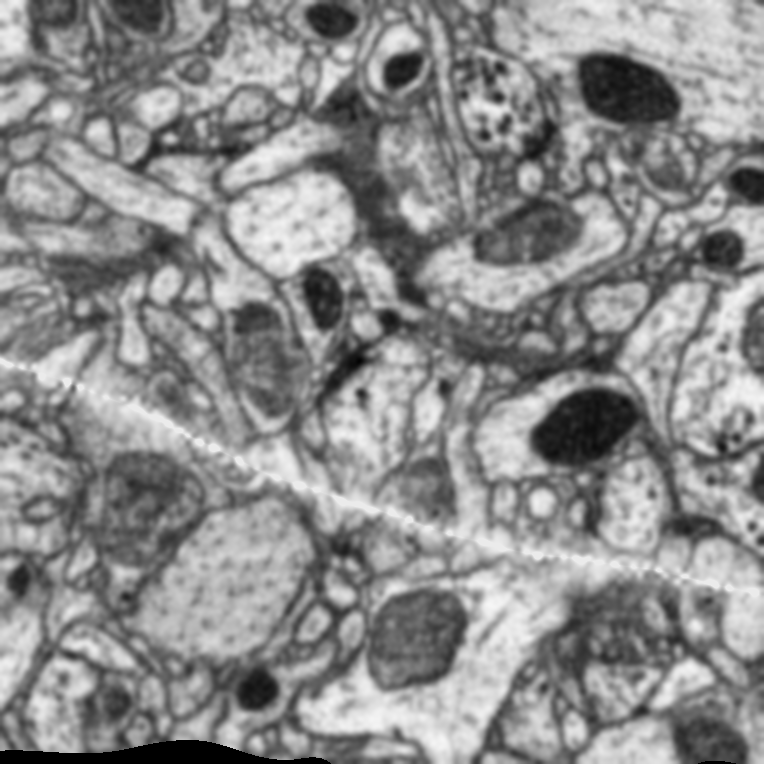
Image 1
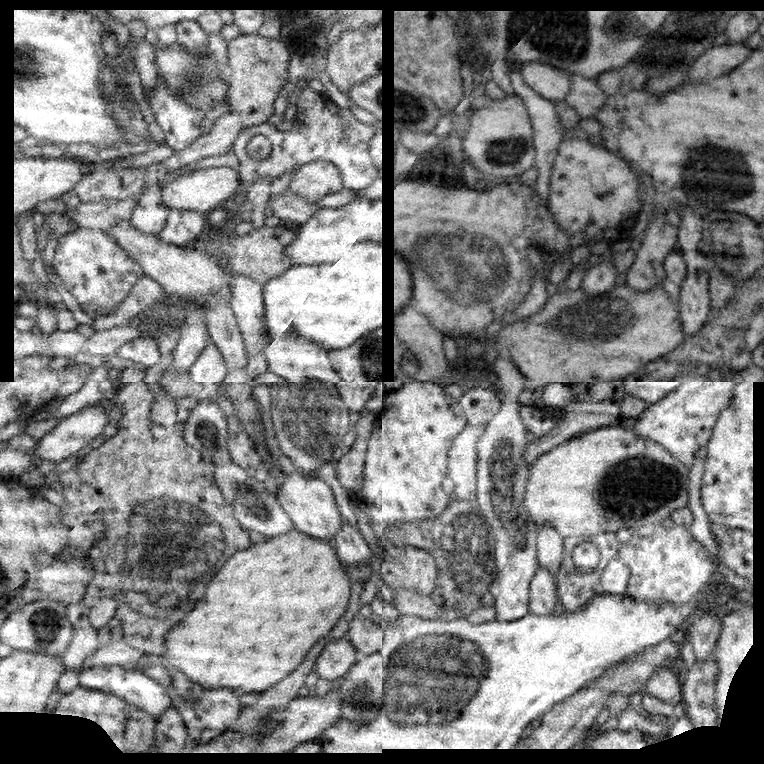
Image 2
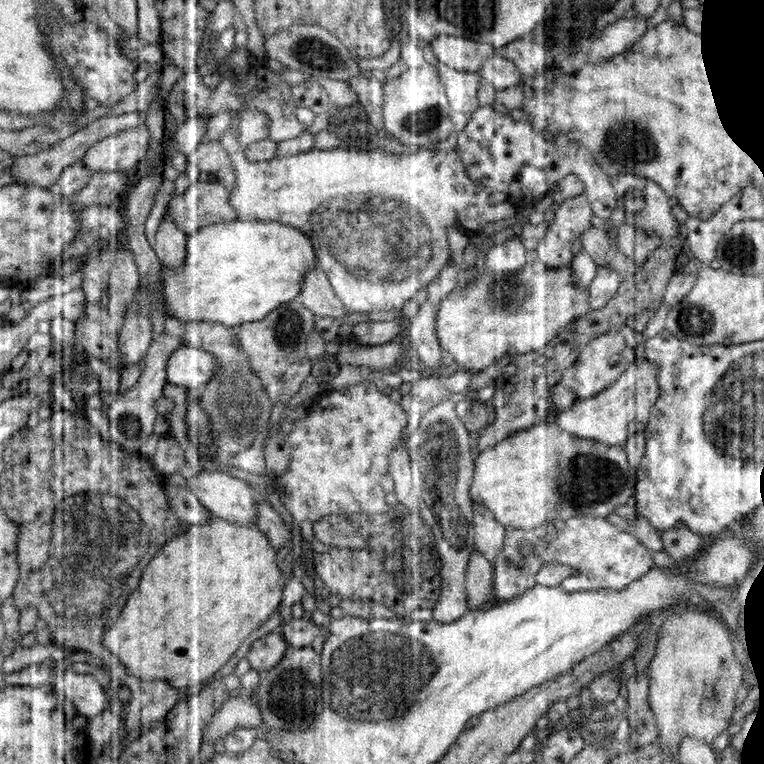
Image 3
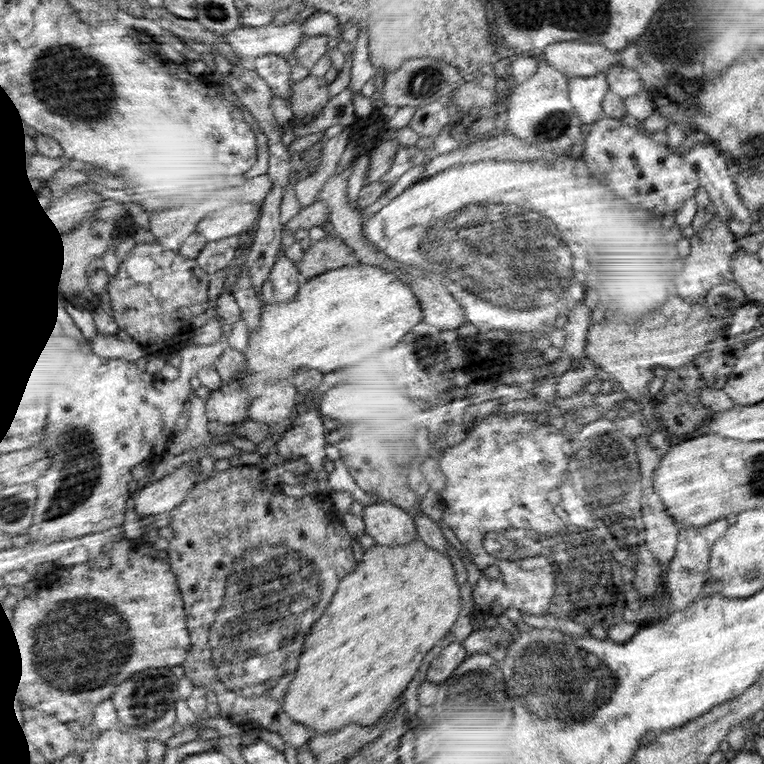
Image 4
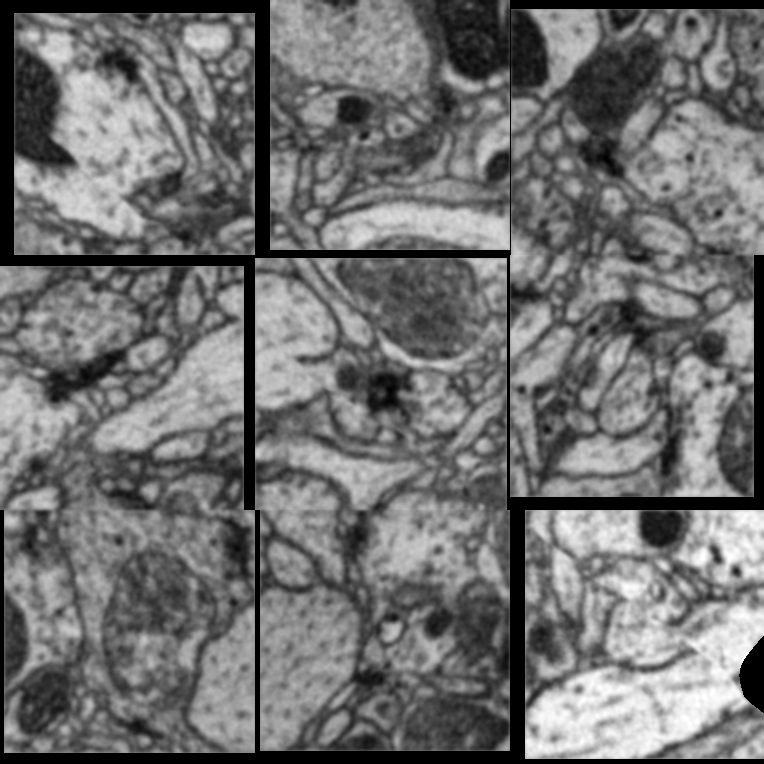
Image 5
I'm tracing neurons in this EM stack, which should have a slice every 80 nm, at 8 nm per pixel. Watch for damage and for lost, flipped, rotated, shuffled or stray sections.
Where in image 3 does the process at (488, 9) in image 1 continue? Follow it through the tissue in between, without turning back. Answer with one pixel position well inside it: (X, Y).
(503, 73)

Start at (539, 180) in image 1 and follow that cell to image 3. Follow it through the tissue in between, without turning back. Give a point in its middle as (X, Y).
(504, 261)

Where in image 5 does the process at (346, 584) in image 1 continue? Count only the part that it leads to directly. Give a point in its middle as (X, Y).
(385, 709)

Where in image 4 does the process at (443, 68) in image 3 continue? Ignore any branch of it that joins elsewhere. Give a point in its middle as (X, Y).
(587, 95)

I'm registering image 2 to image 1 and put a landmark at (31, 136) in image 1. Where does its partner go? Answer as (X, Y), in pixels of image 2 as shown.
(79, 210)

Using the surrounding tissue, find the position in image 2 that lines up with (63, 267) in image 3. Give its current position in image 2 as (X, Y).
(136, 311)

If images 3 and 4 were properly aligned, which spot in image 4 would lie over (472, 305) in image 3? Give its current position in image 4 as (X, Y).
(615, 328)

